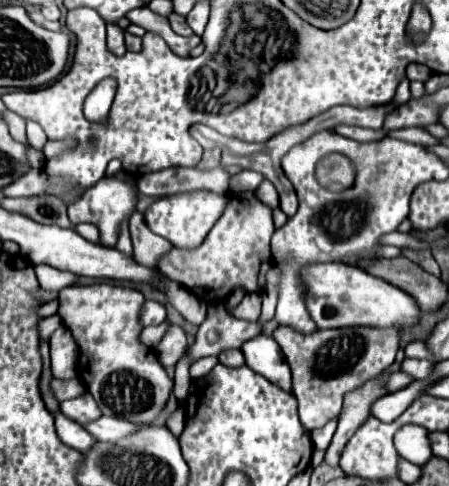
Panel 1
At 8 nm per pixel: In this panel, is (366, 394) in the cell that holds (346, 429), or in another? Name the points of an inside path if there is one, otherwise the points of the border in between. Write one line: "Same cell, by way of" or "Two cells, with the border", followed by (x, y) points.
Same cell, by way of (353, 414)

